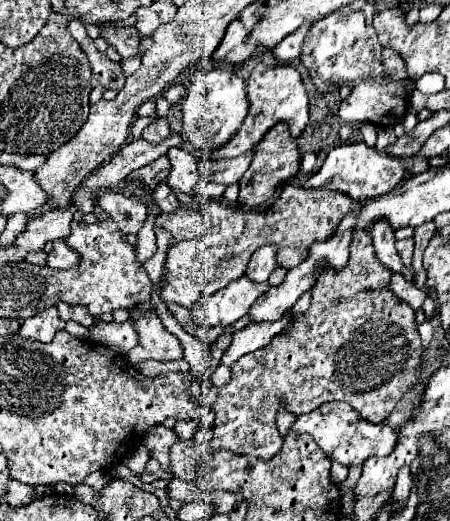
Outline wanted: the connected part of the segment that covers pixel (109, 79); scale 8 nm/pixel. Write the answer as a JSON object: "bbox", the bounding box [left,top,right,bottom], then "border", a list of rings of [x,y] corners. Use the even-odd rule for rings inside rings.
{"bbox":[68,18,124,90],"border":[[[72,18],[68,22],[68,32],[74,36],[74,40],[82,46],[82,52],[86,54],[90,66],[92,66],[92,76],[98,84],[102,84],[104,88],[110,88],[110,90],[122,90],[124,86],[124,72],[122,72],[122,62],[112,62],[104,52],[96,50],[94,46],[94,40],[88,36],[86,28],[76,20]]]}

